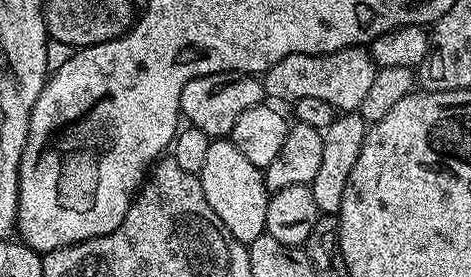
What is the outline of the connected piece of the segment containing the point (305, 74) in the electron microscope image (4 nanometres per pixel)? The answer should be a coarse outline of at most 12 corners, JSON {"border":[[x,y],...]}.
{"border":[[365,46],[289,55],[264,73],[274,99],[359,110],[372,89]]}

